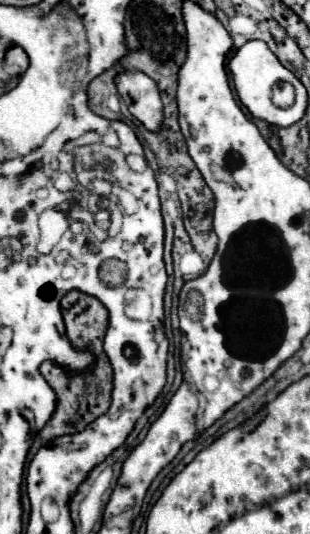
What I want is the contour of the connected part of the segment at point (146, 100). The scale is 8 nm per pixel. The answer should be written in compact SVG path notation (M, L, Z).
M123 72L117 76L117 86L129 112L147 130L159 132L163 124L163 102L155 82L151 82L147 74Z

